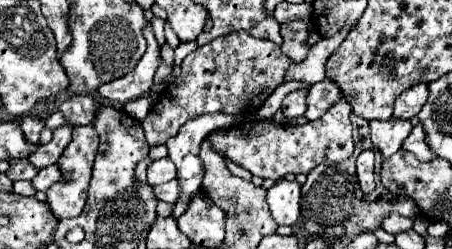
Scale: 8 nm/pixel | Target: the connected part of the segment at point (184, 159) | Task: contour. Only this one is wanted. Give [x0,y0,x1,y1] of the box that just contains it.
[166,114,234,218]

